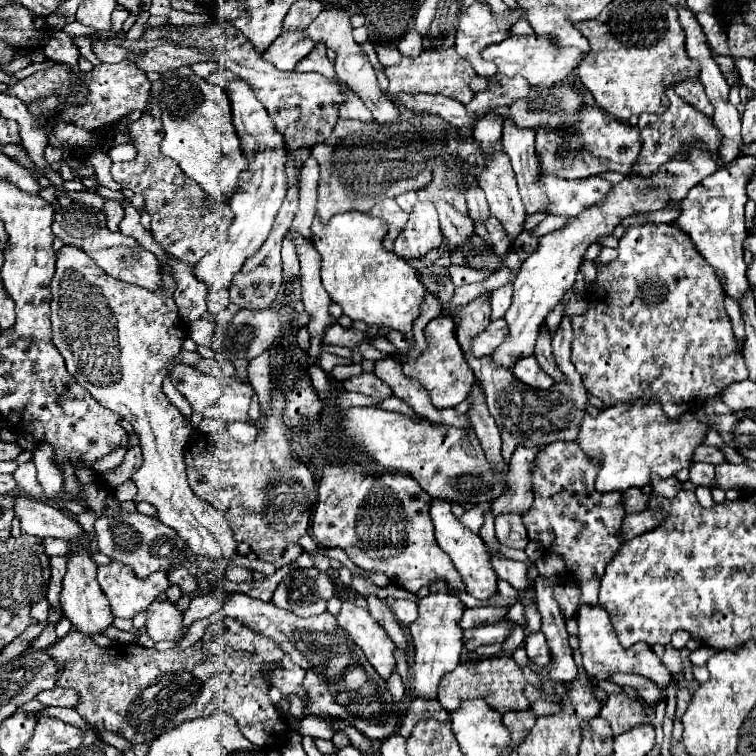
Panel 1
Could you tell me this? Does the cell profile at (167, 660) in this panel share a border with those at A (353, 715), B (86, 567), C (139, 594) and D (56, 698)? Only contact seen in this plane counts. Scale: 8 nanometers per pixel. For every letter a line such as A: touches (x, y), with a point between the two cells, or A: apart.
A: touches (257, 632)
B: touches (81, 633)
C: apart
D: touches (74, 691)

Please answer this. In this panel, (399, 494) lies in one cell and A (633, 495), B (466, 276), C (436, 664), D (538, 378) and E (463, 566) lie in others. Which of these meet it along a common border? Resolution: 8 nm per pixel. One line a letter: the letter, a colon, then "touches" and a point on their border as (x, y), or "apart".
A: apart
B: apart
C: touches (440, 580)
D: apart
E: touches (444, 550)

